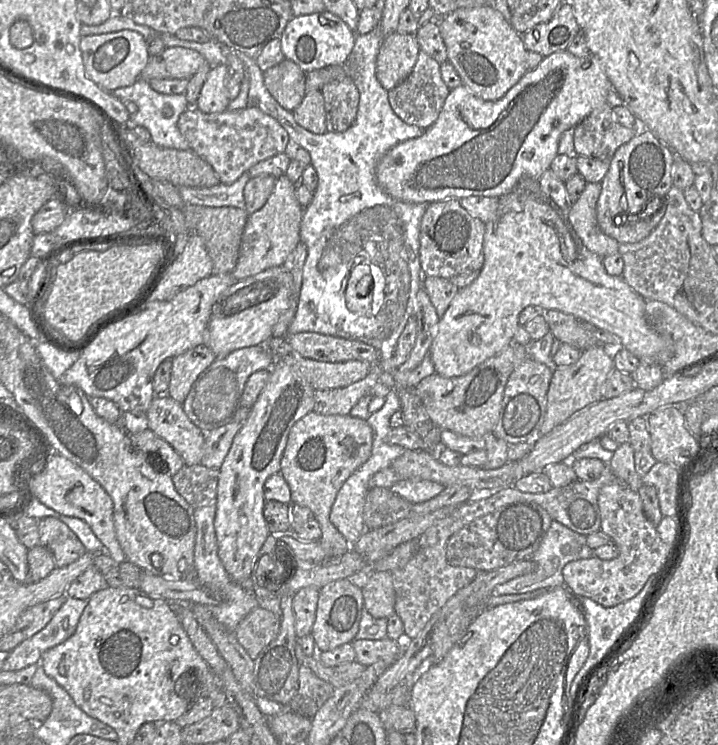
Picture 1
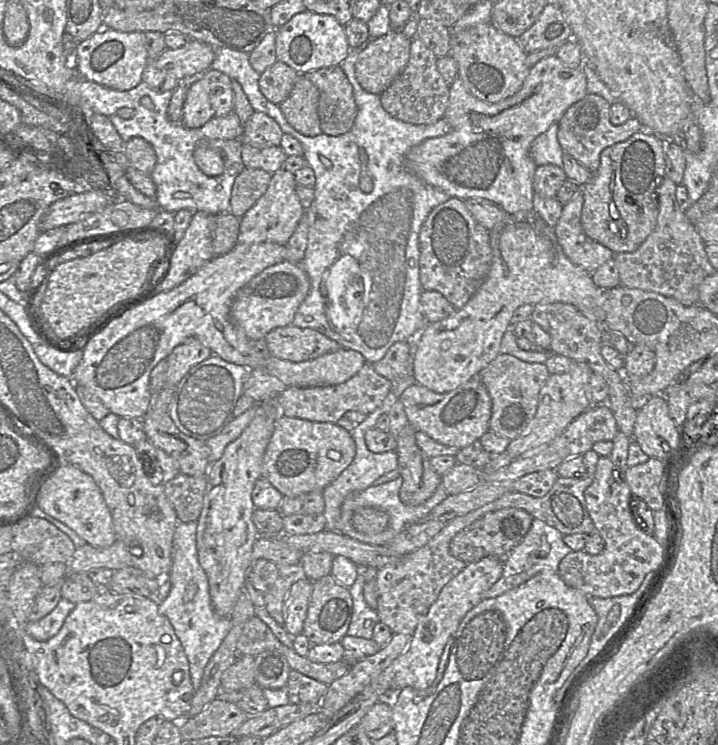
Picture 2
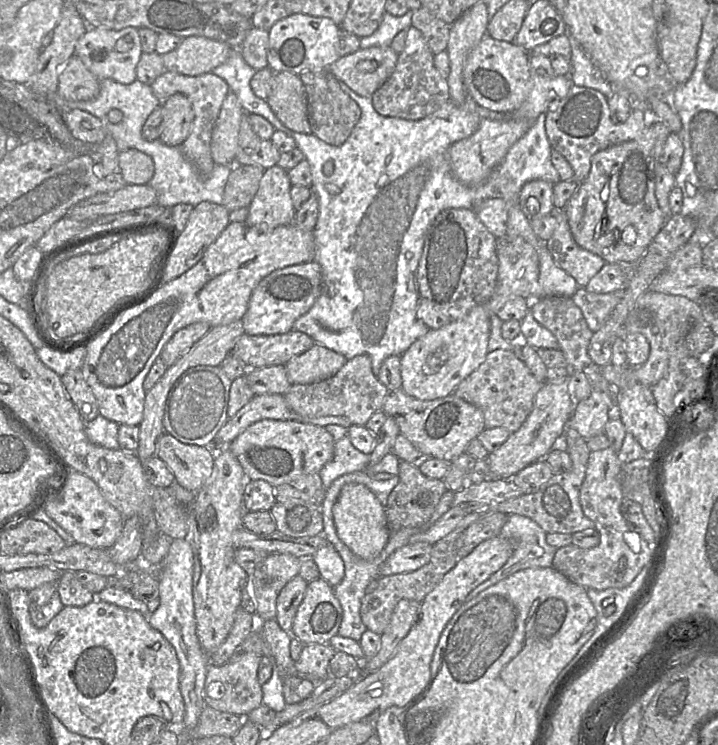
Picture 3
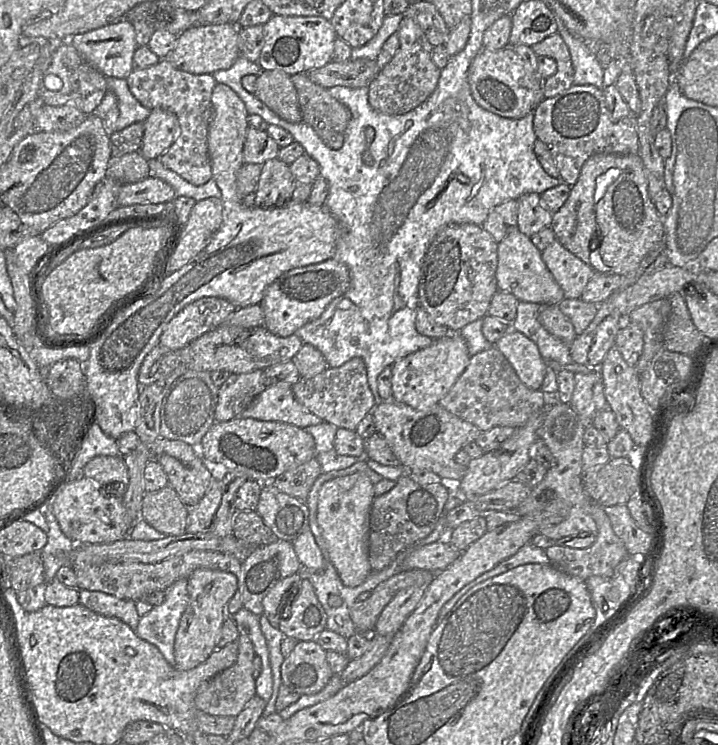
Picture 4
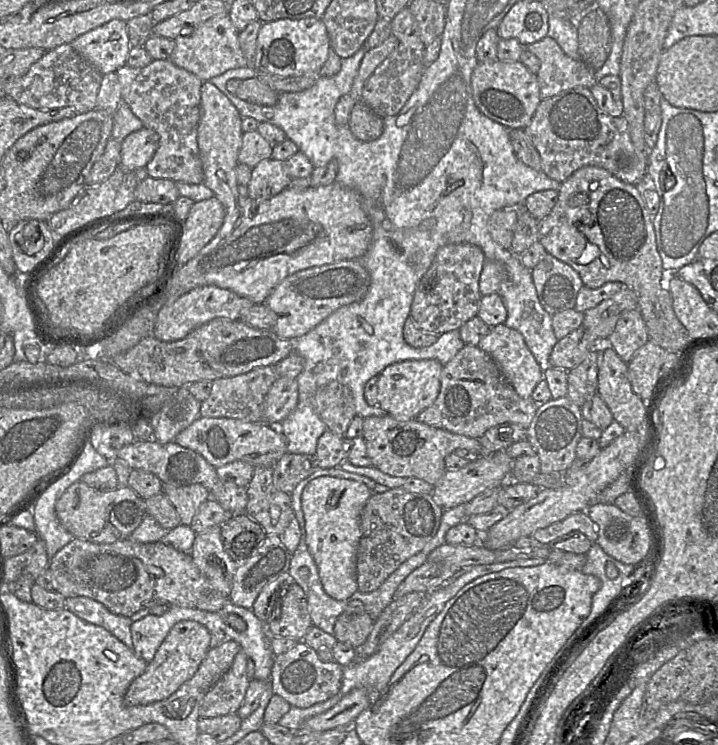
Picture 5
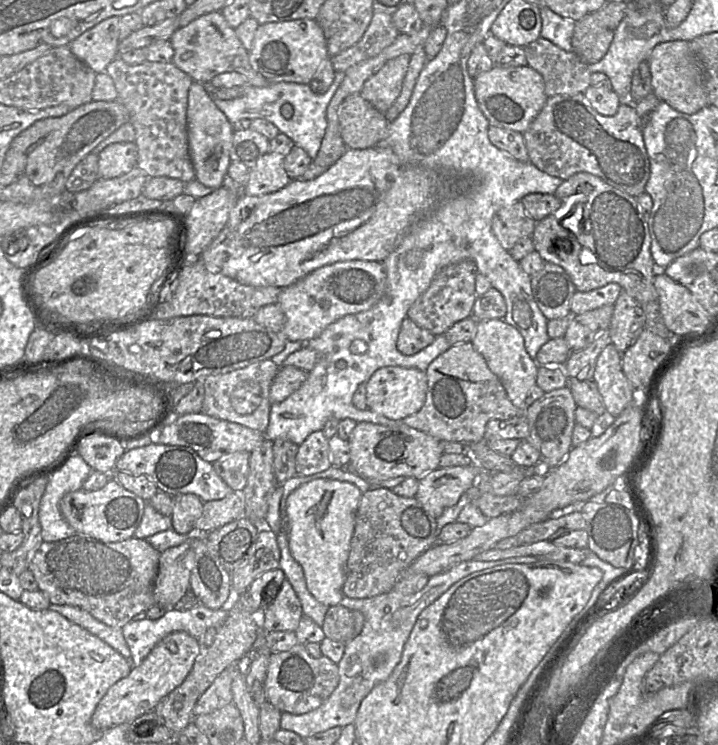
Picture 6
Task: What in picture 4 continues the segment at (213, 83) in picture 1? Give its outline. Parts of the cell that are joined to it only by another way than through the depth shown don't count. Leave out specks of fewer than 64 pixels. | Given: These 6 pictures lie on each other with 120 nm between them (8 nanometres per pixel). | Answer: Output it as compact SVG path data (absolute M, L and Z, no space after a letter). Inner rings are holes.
M153 109L144 121L140 153L148 160L159 158L173 144L179 132L179 121L173 112Z

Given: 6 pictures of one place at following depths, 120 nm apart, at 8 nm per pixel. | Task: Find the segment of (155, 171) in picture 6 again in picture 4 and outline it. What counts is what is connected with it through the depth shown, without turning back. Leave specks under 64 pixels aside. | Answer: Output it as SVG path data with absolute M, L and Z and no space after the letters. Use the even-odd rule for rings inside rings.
M161 59L148 68L133 70L126 80L130 92L144 107L150 110L165 109L173 112L178 118L179 135L173 144L159 157L161 163L193 185L201 186L207 183L213 176L208 151L208 132L213 117L212 92L217 84L214 76L212 74L191 74L176 68L167 59Z

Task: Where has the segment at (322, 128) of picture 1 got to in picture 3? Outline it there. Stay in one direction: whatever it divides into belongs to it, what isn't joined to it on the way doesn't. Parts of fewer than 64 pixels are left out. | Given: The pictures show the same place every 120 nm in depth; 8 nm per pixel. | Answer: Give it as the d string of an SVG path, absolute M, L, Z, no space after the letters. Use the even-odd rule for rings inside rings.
M276 72L266 101L286 127L299 133L313 133L308 117L307 93L299 75Z

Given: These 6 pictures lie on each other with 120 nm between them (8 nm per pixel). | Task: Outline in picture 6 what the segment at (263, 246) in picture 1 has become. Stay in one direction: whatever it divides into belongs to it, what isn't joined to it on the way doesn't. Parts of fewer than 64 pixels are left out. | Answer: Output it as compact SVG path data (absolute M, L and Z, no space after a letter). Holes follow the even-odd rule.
M270 152L261 156L257 160L256 165L253 168L250 168L249 180L243 188L244 193L250 196L266 195L277 192L287 186L292 179L290 178L285 169L284 157L285 156L281 156Z

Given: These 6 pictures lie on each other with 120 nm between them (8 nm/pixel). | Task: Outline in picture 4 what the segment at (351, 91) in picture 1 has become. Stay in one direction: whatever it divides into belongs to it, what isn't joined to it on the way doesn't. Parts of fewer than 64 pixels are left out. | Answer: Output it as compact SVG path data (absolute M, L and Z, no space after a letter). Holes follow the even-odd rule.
M298 73L291 78L297 90L303 121L313 127L328 147L341 148L344 143L345 129L352 117L349 108L334 98L327 88L312 82L307 73Z

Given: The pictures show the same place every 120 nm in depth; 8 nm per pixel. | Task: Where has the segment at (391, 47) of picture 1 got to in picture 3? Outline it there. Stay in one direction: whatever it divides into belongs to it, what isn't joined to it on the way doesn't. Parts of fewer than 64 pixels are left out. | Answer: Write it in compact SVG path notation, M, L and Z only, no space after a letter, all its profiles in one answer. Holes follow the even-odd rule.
M390 46L360 48L341 56L327 70L357 94L372 97L393 73L398 55Z

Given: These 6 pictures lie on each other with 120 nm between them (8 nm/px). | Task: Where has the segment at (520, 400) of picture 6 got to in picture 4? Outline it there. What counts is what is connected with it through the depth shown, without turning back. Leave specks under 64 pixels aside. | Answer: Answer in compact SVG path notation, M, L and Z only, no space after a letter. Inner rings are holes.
M510 329L492 346L505 356L525 386L531 390L541 388L548 366L532 340L521 332Z

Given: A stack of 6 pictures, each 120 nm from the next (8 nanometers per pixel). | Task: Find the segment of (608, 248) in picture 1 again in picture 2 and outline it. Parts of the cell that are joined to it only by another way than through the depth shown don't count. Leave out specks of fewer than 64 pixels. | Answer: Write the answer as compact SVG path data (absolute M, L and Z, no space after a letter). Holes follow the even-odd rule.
M580 187L580 192L578 192L566 205L563 206L562 214L554 230L557 241L567 258L574 265L592 274L603 264L614 259L615 255L611 250L592 240L585 234L581 225L583 201L584 197Z

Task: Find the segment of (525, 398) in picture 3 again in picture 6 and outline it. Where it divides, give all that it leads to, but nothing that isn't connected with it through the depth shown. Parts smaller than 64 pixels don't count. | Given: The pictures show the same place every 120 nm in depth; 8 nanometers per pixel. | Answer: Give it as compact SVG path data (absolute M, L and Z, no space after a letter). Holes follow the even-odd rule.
M471 342L452 345L433 360L425 371L427 394L423 407L403 423L443 441L462 444L484 441L488 421L524 415L509 399L500 379L489 369Z

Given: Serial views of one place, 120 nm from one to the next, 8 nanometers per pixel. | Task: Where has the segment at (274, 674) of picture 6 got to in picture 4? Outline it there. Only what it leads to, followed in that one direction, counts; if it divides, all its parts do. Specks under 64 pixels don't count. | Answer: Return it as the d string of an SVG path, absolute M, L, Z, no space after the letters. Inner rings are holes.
M297 641L292 652L281 666L282 685L299 695L311 695L321 691L333 676L326 660L326 650L313 641Z

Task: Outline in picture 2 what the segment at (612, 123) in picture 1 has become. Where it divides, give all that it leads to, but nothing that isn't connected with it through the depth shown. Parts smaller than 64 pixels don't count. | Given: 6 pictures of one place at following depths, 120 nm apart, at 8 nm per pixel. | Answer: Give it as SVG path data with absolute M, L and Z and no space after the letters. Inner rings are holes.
M588 93L572 104L557 123L557 139L563 152L572 156L593 174L599 167L600 154L605 148L623 142L644 129L634 115L621 125L613 125L610 121L610 108L611 105L603 97Z

